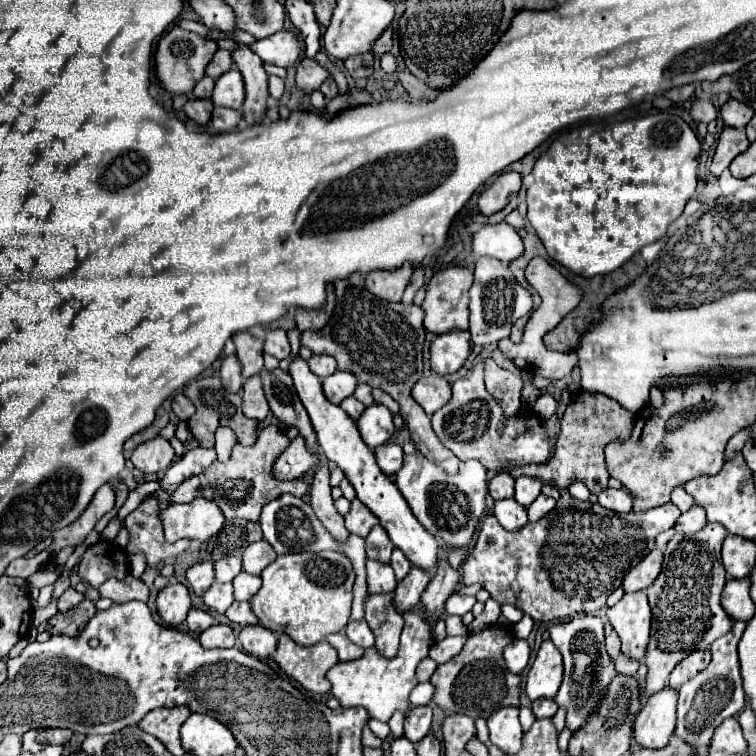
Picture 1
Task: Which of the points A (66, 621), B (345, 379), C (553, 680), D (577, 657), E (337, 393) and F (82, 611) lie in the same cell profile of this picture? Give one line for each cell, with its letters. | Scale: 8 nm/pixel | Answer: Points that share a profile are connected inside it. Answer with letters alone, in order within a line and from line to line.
A F
B E
C
D

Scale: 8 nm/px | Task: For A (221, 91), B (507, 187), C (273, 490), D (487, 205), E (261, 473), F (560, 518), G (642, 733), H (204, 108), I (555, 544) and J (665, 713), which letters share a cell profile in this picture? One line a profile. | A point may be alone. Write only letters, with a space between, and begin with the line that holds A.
A
B D
C E
F I
G J
H

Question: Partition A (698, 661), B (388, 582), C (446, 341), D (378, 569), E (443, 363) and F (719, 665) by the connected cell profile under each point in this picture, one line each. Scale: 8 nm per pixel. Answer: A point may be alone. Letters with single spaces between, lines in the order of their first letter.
A
B D
C E
F

